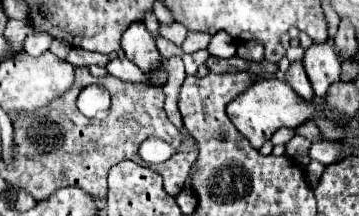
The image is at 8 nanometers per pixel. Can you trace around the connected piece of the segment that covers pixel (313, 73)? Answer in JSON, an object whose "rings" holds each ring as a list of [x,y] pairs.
{"rings":[[[312,45],[304,55],[304,69],[316,97],[324,97],[328,87],[340,79],[340,59],[332,45]]]}

